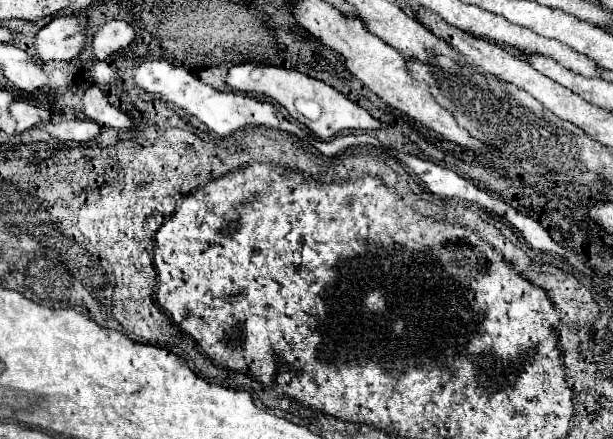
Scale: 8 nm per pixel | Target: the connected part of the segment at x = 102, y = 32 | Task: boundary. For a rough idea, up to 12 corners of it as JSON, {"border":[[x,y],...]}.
{"border":[[108,20],[92,34],[92,54],[106,60],[134,40],[124,20]]}

